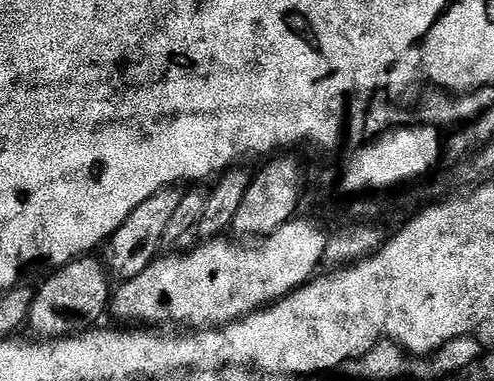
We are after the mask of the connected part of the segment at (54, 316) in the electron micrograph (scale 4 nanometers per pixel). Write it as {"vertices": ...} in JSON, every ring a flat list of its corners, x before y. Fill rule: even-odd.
{"vertices":[[84,256,58,267,35,290,35,299,29,308,27,326,32,335,43,340,70,338,94,327,102,314,106,315,113,293,113,282,104,263,95,256]]}

